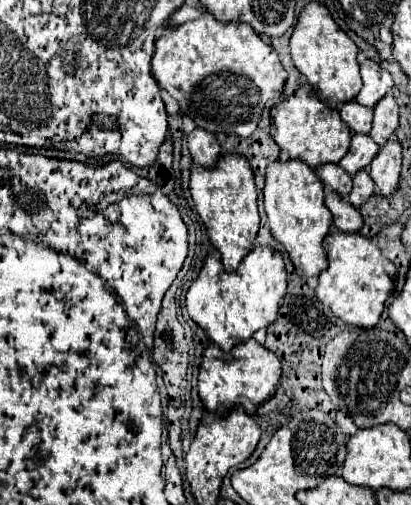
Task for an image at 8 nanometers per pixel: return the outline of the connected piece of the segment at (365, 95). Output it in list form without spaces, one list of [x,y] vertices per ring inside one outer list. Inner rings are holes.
[[[365,60],[361,64],[361,78],[363,78],[363,88],[357,94],[357,102],[363,106],[375,106],[393,86],[391,74],[381,70],[381,66],[371,60]]]

